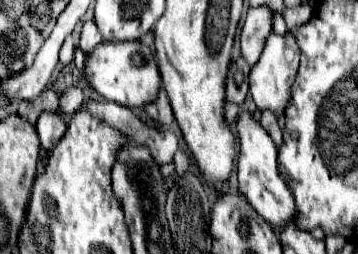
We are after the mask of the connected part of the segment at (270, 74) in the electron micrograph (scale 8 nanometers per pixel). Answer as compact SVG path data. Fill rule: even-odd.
M271 34L267 40L265 40L265 46L263 46L263 52L257 60L257 64L251 68L251 74L249 74L249 92L257 104L259 110L271 110L275 114L281 114L285 110L285 104L289 102L289 88L295 80L295 68L299 66L299 48L297 44L289 42L287 38L283 36L277 36L277 34Z

